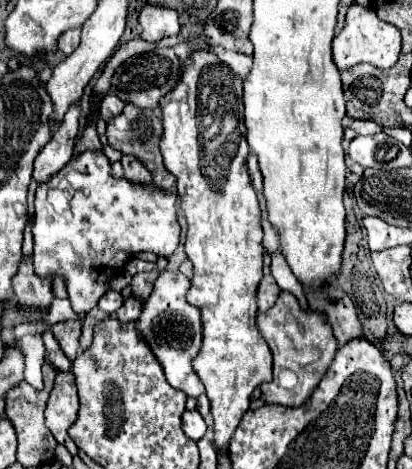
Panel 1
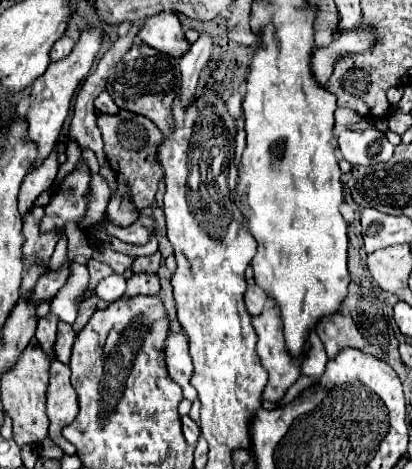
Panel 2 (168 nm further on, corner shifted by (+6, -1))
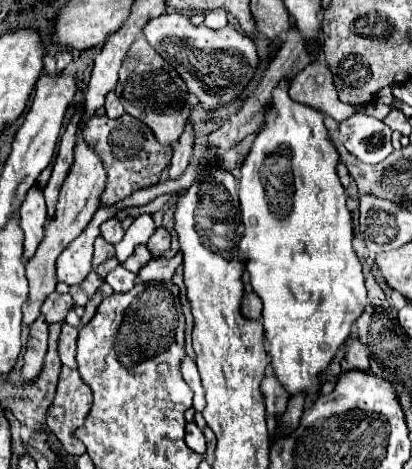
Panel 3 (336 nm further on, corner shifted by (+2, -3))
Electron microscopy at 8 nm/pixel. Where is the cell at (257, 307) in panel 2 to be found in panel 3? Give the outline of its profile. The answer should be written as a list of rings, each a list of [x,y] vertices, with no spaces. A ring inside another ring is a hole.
[[[248,291],[242,299],[242,315],[248,317],[248,319],[260,319],[262,315],[262,303],[260,303],[260,297],[254,295],[254,291]]]

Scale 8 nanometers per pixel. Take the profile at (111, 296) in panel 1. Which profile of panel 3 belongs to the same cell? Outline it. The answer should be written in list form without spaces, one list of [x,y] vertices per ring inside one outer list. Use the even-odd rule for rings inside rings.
[[[118,265],[114,271],[110,271],[106,275],[106,283],[114,289],[114,293],[126,293],[126,291],[130,291],[134,287],[134,279],[136,279],[136,275],[130,273],[130,271],[126,271],[122,265]]]

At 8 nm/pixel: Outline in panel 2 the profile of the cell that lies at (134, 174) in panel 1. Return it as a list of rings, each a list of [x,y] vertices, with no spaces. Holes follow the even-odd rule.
[[[118,185],[118,193],[110,199],[108,209],[106,209],[106,217],[108,221],[112,221],[114,225],[126,227],[132,225],[138,219],[138,209],[130,203],[128,199],[128,187],[126,185]]]

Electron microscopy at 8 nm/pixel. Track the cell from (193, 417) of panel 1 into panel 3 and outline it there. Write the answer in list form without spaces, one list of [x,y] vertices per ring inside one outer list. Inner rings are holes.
[[[186,423],[186,445],[196,453],[206,451],[206,439],[202,431],[196,427],[196,423]]]

